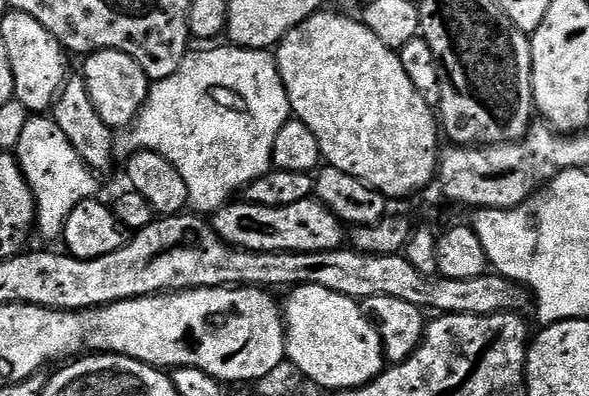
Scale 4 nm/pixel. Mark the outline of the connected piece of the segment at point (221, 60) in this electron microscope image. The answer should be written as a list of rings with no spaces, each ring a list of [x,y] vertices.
[[[201,47],[198,48],[201,49],[198,53],[197,50],[190,52],[179,67],[179,71],[175,71],[175,75],[171,75],[162,81],[152,82],[149,98],[145,100],[145,106],[142,107],[141,113],[131,128],[124,134],[124,137],[126,136],[126,154],[132,155],[138,149],[155,151],[159,155],[163,155],[163,159],[167,159],[167,163],[171,163],[175,167],[175,171],[179,171],[179,175],[183,175],[183,183],[187,183],[187,195],[189,196],[188,208],[197,215],[212,215],[219,212],[223,206],[230,204],[238,194],[244,191],[252,181],[259,179],[273,168],[275,139],[279,136],[281,128],[291,119],[287,91],[283,87],[283,79],[277,70],[277,59],[272,52],[263,49],[238,49],[236,47],[228,47],[229,49],[213,48],[217,47]]]

